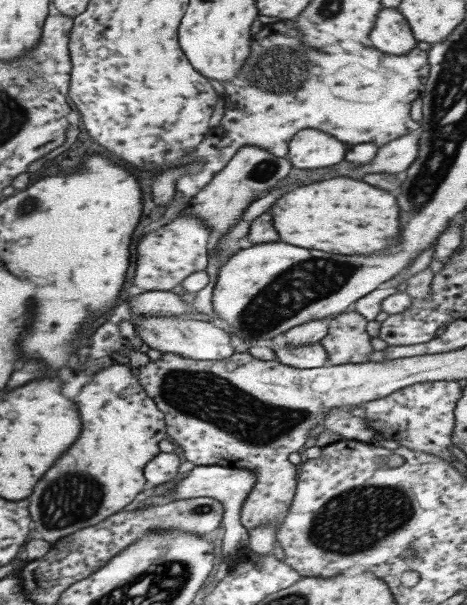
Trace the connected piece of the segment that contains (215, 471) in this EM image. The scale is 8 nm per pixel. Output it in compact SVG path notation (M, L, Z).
M198 465L194 467L166 497L168 499L190 499L190 497L210 497L216 499L222 509L222 525L224 525L224 535L222 535L222 555L228 559L238 559L240 551L248 545L248 529L240 521L240 509L244 499L250 495L252 487L256 485L258 475L248 469L228 469L228 467L218 467L218 465Z

